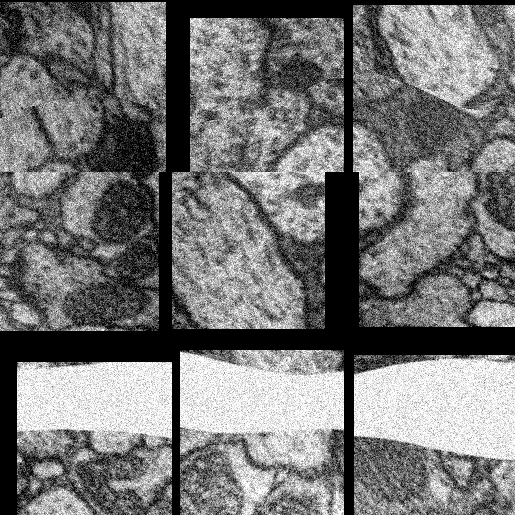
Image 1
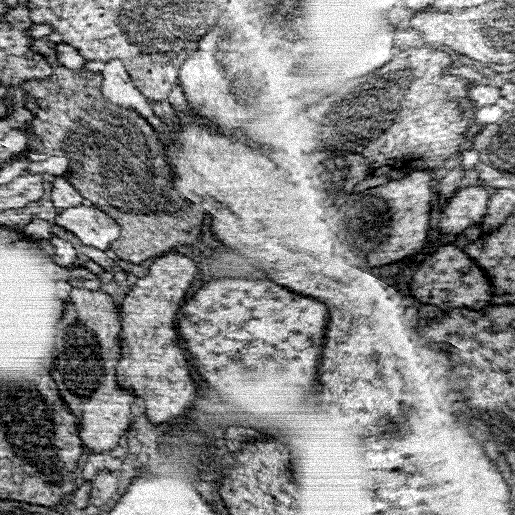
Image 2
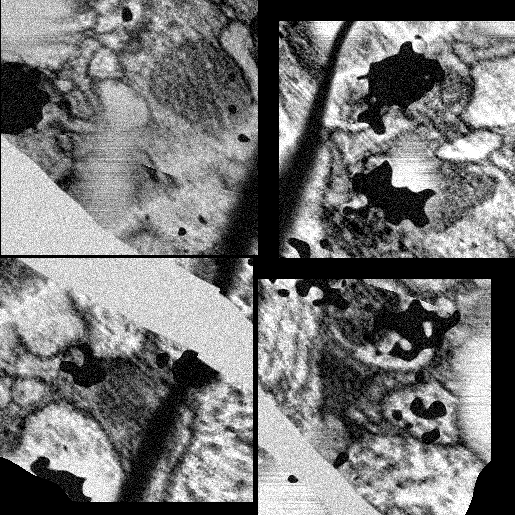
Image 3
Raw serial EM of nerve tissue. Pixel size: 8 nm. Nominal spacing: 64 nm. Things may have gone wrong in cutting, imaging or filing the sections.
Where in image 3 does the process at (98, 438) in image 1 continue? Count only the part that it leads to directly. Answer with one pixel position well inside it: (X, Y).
(477, 147)

